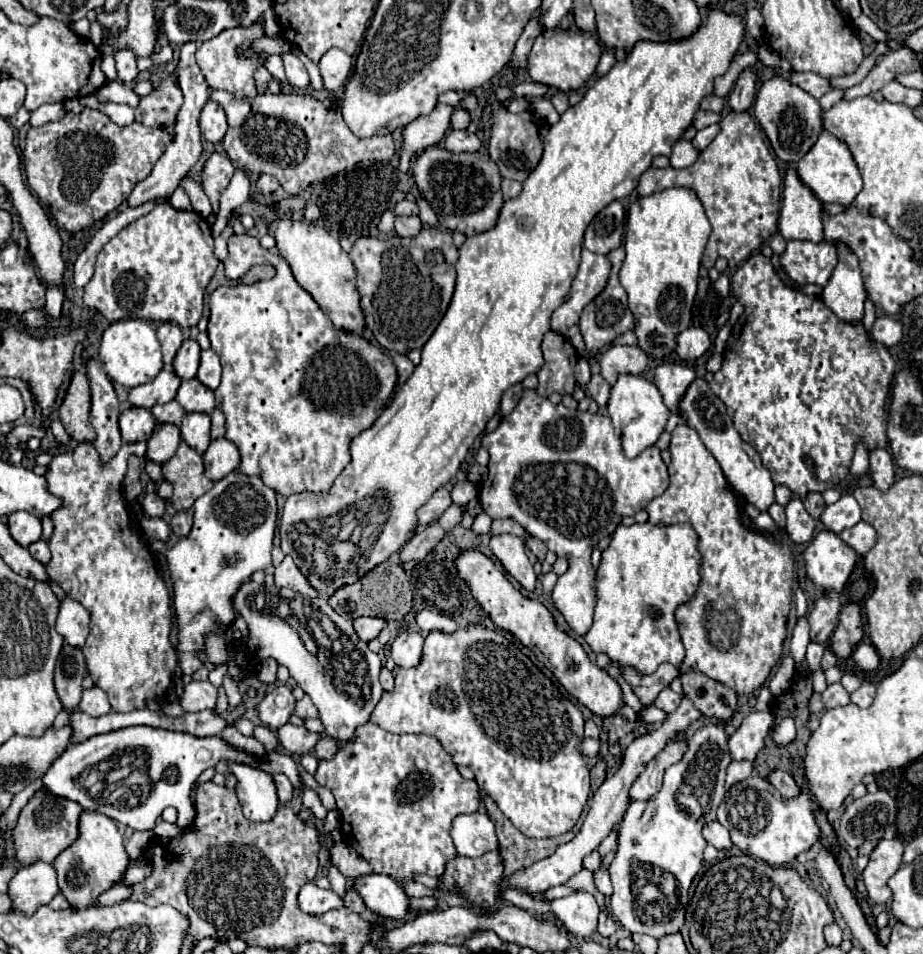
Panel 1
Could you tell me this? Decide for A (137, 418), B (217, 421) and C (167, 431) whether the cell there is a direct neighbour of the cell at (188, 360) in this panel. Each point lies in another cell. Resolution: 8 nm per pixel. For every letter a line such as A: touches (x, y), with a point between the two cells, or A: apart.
A: apart
B: apart
C: apart

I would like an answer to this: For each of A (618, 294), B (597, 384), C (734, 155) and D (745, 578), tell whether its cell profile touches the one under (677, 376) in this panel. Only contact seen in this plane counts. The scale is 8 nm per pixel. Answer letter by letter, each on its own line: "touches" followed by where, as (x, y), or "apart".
A: apart
B: apart
C: apart
D: touches (676, 426)

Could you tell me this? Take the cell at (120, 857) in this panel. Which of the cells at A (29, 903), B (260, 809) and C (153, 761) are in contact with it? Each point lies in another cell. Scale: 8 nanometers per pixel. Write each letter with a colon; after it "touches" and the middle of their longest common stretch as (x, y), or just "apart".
A: touches (56, 877)
B: apart
C: touches (105, 815)

